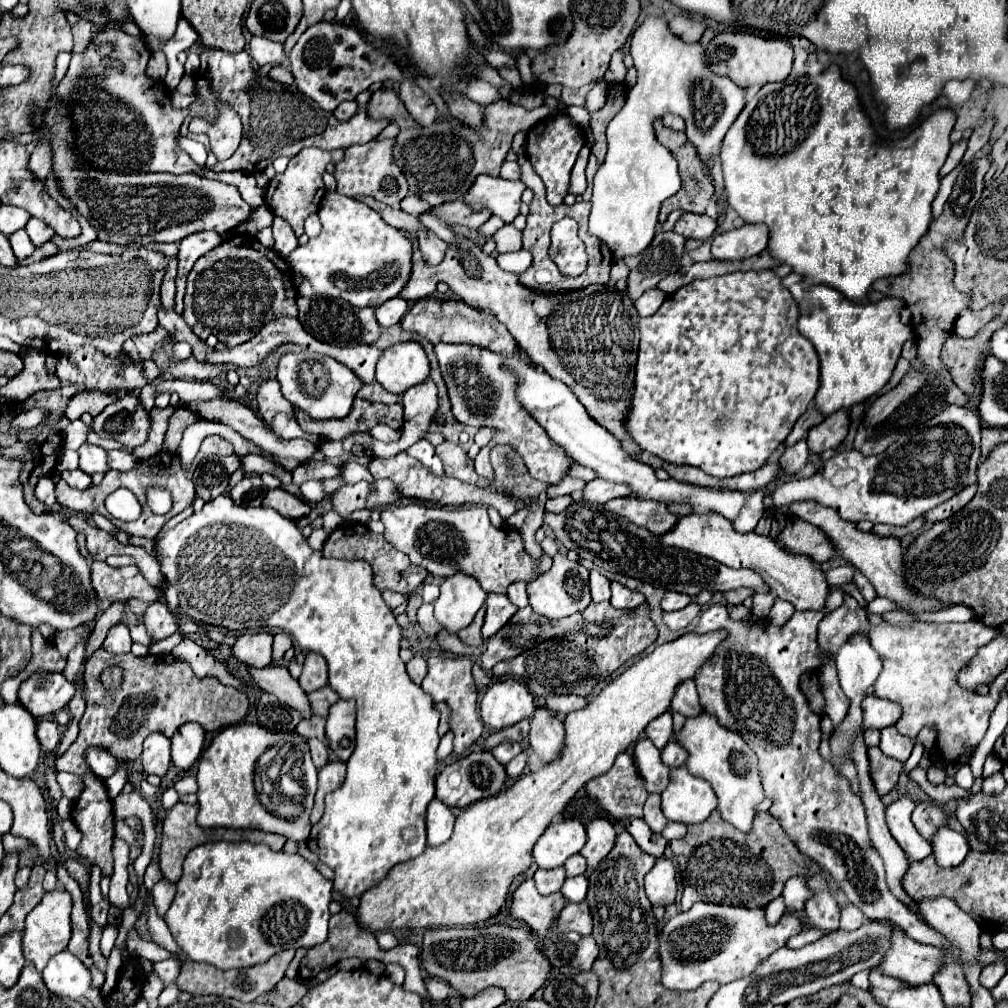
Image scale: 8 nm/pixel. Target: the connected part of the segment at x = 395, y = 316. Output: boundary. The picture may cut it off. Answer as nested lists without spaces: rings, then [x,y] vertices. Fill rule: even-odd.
[[[395,298],[395,300],[383,302],[379,308],[375,308],[375,318],[377,318],[379,326],[387,328],[387,326],[397,324],[397,322],[405,316],[407,308],[409,308],[409,302],[407,302],[407,300]]]

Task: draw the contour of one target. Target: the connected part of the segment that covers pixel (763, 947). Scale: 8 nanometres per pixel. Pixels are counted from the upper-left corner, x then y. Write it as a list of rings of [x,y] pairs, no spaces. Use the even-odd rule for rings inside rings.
[[[695,902],[691,910],[679,912],[671,918],[663,930],[659,932],[659,958],[661,958],[661,982],[667,990],[683,992],[695,990],[707,980],[717,980],[727,984],[731,980],[747,976],[747,972],[755,970],[761,960],[765,960],[771,952],[783,948],[791,936],[797,936],[803,930],[803,922],[795,912],[785,912],[777,924],[767,924],[765,908],[743,908],[743,906],[721,906],[721,904],[707,904]]]

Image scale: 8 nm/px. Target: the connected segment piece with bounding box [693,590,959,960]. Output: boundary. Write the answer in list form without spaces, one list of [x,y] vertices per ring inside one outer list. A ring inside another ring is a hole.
[[[833,590],[823,610],[795,612],[783,626],[771,622],[755,622],[751,626],[735,622],[729,618],[723,604],[711,604],[701,610],[693,630],[697,634],[727,630],[727,636],[693,678],[699,704],[705,712],[717,716],[721,726],[741,732],[759,758],[763,790],[773,802],[769,814],[781,822],[801,854],[815,860],[839,882],[851,904],[869,920],[889,920],[903,928],[909,938],[947,948],[959,960],[959,954],[947,944],[945,936],[939,936],[929,924],[923,924],[891,894],[885,884],[883,860],[877,856],[867,834],[861,798],[853,792],[849,780],[837,774],[819,754],[821,716],[809,708],[799,682],[805,672],[821,670],[825,660],[821,660],[817,646],[817,624],[825,614],[837,610],[841,602],[843,590]]]

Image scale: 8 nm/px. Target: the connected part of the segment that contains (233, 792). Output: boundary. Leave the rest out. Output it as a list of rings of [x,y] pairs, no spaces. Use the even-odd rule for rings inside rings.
[[[235,724],[235,726],[223,728],[211,740],[211,744],[207,746],[207,750],[203,752],[203,756],[199,760],[199,770],[197,770],[199,816],[197,816],[197,824],[201,828],[219,828],[219,826],[221,828],[257,828],[257,830],[263,830],[263,832],[281,834],[287,840],[305,842],[307,836],[309,836],[309,832],[311,832],[309,812],[311,812],[313,796],[315,796],[315,788],[317,788],[317,768],[313,766],[311,754],[307,750],[309,748],[307,748],[305,738],[301,738],[295,732],[293,734],[279,734],[279,732],[265,730],[259,724]],[[277,740],[283,740],[283,742],[289,740],[289,744],[293,746],[293,758],[301,760],[303,786],[305,786],[305,792],[311,796],[311,798],[305,798],[305,804],[303,802],[287,804],[283,800],[277,800],[275,792],[271,796],[263,798],[263,794],[257,794],[257,790],[253,788],[255,762],[257,762],[257,758],[267,748],[271,748],[273,744],[277,744]],[[291,814],[299,814],[299,816],[291,818]]]

